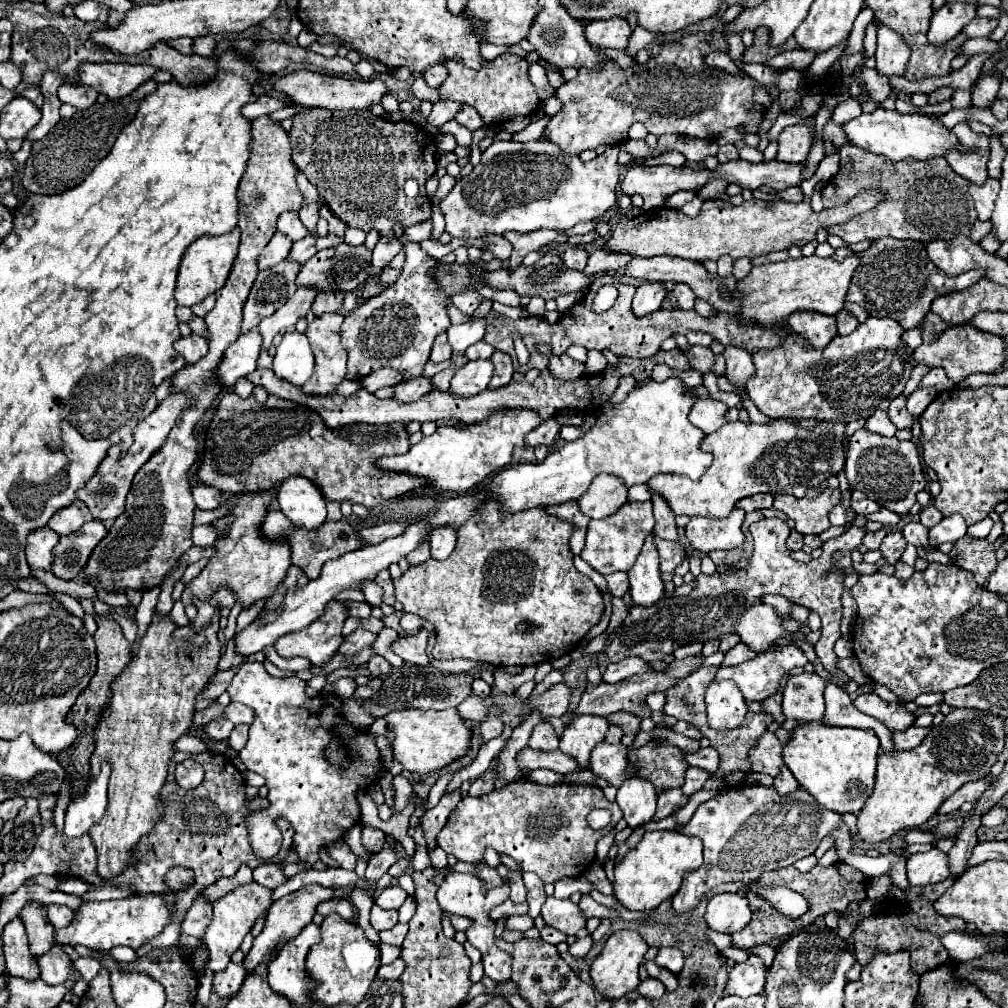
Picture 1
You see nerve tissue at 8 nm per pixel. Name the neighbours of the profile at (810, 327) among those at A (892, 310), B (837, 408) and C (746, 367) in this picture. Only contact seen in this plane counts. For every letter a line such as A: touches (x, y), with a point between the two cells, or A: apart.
A: apart
B: touches (809, 342)
C: apart

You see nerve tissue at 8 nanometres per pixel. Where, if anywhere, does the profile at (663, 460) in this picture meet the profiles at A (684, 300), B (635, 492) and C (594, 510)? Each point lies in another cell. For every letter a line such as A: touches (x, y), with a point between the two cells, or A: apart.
A: apart
B: touches (635, 484)
C: touches (604, 473)

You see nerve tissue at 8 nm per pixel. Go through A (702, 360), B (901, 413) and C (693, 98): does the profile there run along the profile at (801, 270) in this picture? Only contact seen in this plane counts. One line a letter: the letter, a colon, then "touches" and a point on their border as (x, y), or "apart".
A: apart
B: apart
C: apart

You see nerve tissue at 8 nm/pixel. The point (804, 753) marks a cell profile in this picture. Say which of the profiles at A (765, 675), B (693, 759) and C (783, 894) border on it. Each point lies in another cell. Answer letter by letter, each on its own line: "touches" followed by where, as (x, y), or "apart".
A: apart
B: apart
C: apart

